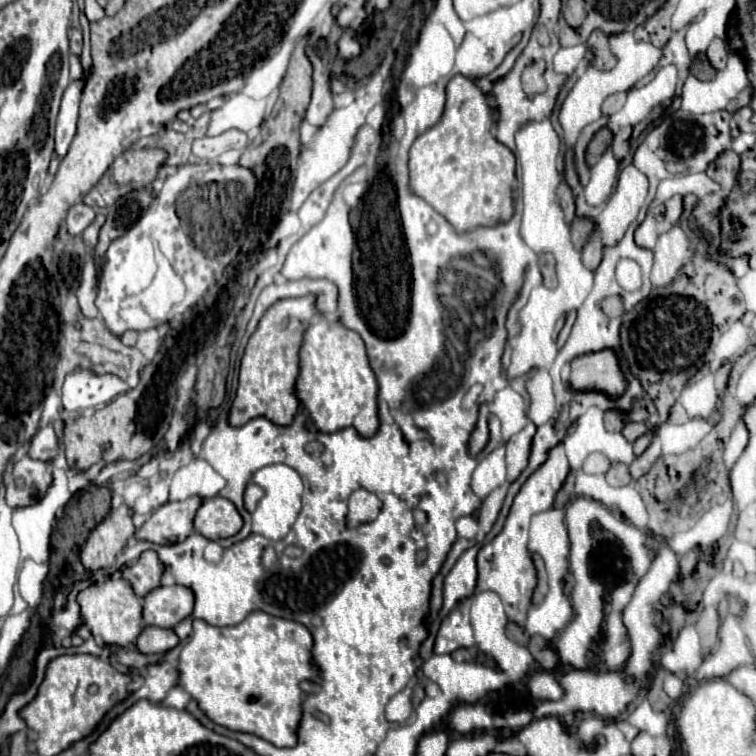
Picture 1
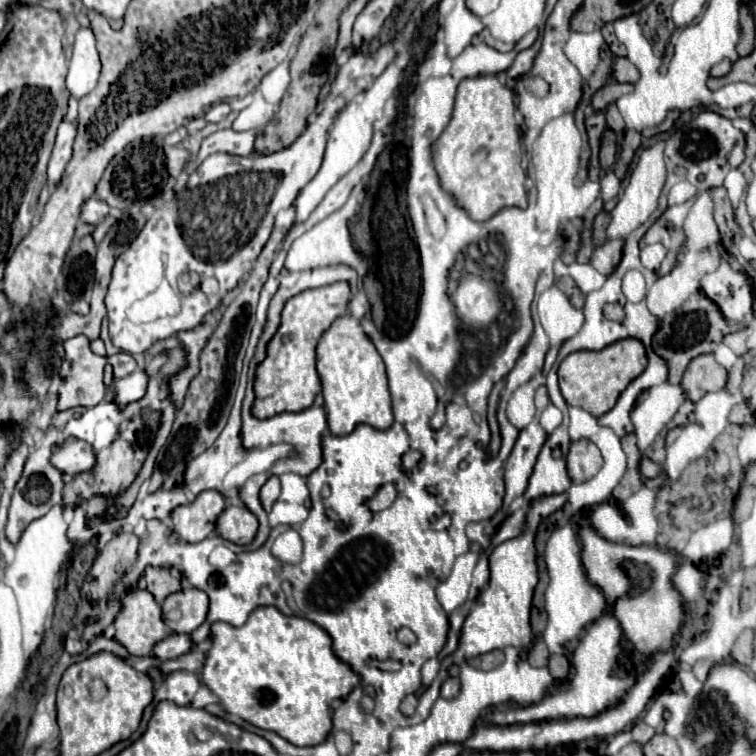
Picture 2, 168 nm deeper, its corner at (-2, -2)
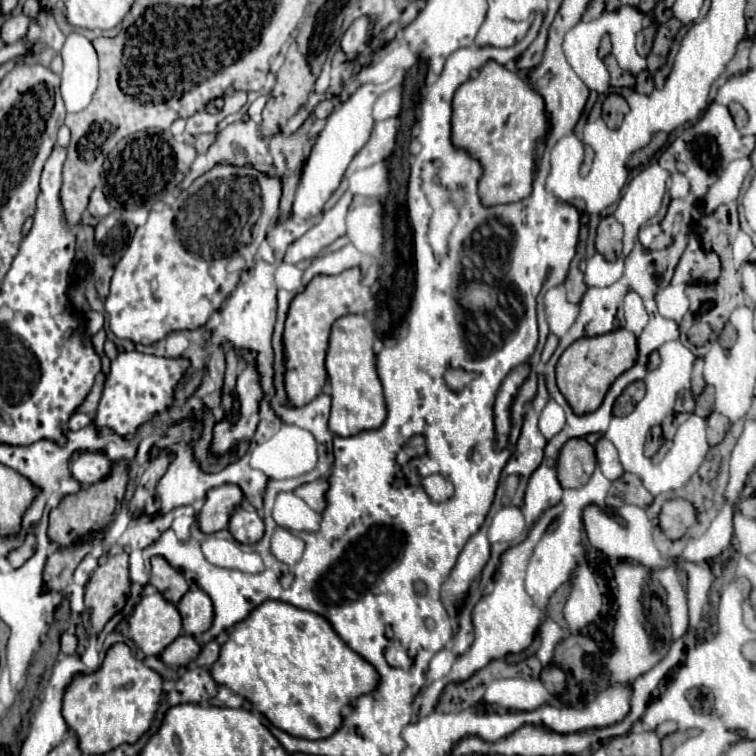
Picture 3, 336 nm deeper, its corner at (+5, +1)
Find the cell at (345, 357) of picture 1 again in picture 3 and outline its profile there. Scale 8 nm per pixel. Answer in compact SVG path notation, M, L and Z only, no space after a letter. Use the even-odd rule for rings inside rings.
M361 314L341 316L331 328L329 352L327 352L327 374L333 388L329 430L337 436L343 438L355 436L363 430L375 430L385 422L387 410L385 410L383 388L377 376L373 340L375 340L373 322Z

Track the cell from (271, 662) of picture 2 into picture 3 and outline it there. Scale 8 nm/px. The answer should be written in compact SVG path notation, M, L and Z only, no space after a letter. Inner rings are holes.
M277 600L263 602L247 620L229 630L229 640L221 646L219 660L211 666L211 676L219 686L227 686L235 694L247 698L253 710L261 712L273 726L291 736L309 740L329 738L337 732L343 720L341 710L359 696L373 692L379 684L377 670L339 638L327 618Z

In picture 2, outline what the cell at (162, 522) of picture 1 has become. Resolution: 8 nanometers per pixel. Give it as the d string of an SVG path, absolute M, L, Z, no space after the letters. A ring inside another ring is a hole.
M202 491L192 503L180 505L170 513L172 535L188 543L206 539L214 531L214 521L224 507L224 495L218 491Z

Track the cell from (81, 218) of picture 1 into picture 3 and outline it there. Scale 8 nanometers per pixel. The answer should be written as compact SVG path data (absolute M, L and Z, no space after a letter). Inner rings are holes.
M99 188L93 190L93 194L91 194L91 198L89 198L87 210L89 210L93 216L97 216L97 218L105 218L105 216L111 212L109 202L107 202L105 194L103 194Z

